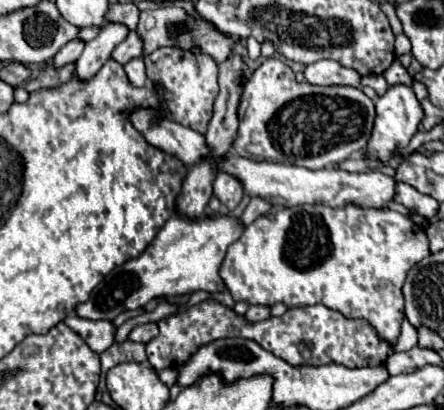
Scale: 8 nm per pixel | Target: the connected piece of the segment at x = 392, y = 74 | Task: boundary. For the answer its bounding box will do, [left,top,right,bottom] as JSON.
[384,58,412,86]

